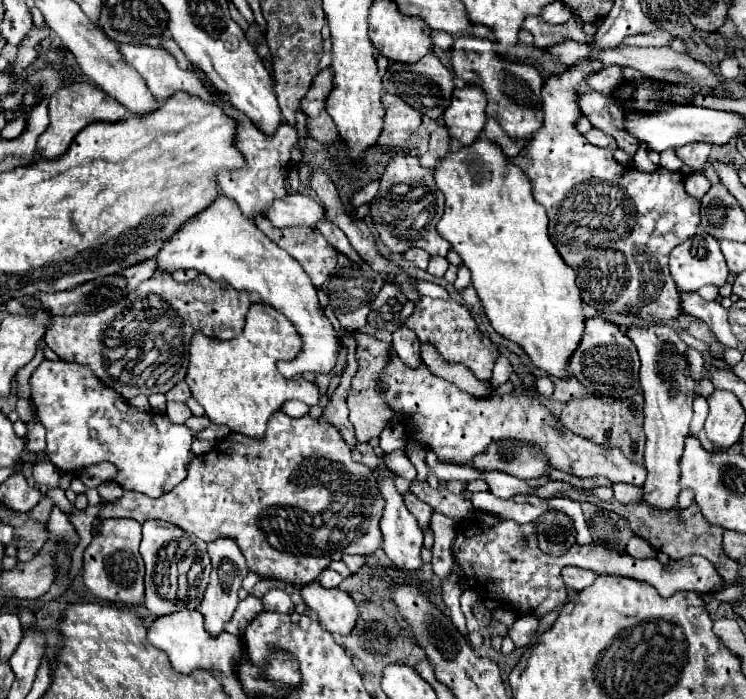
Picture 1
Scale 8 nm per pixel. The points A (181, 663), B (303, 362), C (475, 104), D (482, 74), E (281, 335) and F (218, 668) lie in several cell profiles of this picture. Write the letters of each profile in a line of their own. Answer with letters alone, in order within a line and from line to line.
A F
B
C
D
E

